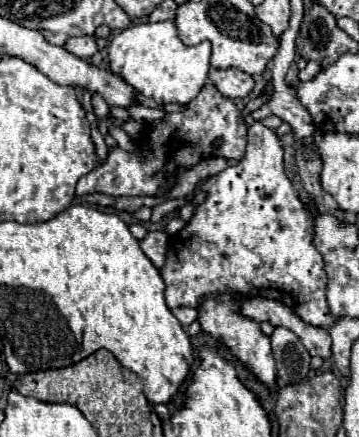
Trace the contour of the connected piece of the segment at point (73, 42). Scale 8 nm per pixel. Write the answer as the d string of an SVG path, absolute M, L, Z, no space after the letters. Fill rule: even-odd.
M85 35L85 37L71 37L65 45L65 49L81 59L89 59L91 55L97 53L97 43L95 43L95 37L91 35Z

